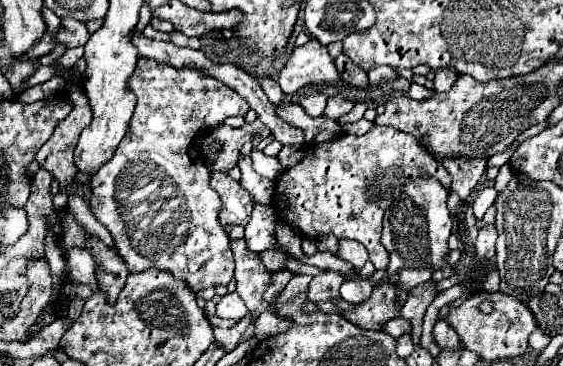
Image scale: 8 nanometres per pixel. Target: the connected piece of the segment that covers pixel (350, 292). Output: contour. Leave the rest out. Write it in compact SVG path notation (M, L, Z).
M369 279L366 280L345 280L340 287L341 297L353 304L359 304L370 297L373 284Z

